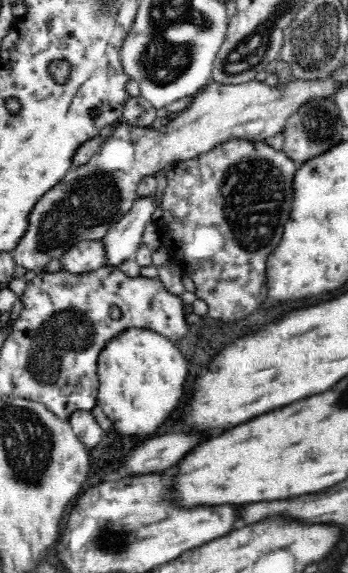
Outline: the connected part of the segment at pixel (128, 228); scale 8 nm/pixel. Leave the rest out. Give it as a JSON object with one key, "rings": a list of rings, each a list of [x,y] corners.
{"rings":[[[138,197],[131,210],[108,228],[105,236],[100,238],[104,250],[104,266],[120,267],[126,260],[136,258],[136,250],[143,244],[145,224],[152,221],[153,212],[153,197]]]}

